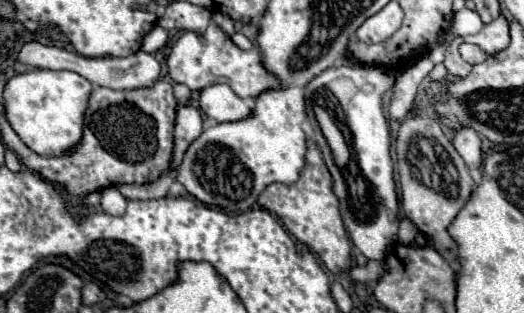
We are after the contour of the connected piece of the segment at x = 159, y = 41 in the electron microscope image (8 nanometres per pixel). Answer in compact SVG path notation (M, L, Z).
M156 25L156 27L144 37L144 41L142 41L142 51L146 51L146 53L156 53L158 49L162 49L162 47L166 45L166 41L168 41L168 31L162 29L160 25Z

